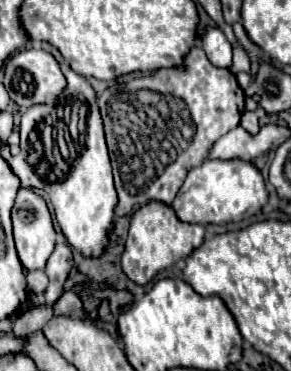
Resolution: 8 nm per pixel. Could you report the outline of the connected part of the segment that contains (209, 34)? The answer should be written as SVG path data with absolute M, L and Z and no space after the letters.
M205 27L205 33L201 35L201 47L215 67L231 67L233 47L219 27Z

